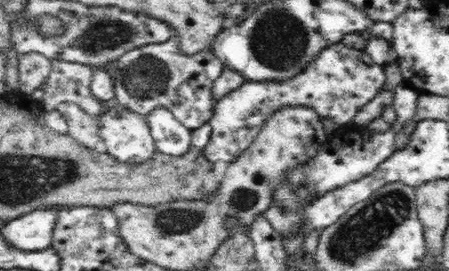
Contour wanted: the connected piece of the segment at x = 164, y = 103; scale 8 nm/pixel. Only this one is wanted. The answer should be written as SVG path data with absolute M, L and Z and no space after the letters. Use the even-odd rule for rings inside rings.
M173 35L163 43L150 43L128 51L112 62L116 81L114 104L145 117L155 109L167 109L191 131L209 123L218 102L213 100L215 81L229 68L210 48L195 55L185 55L180 46L180 39Z

